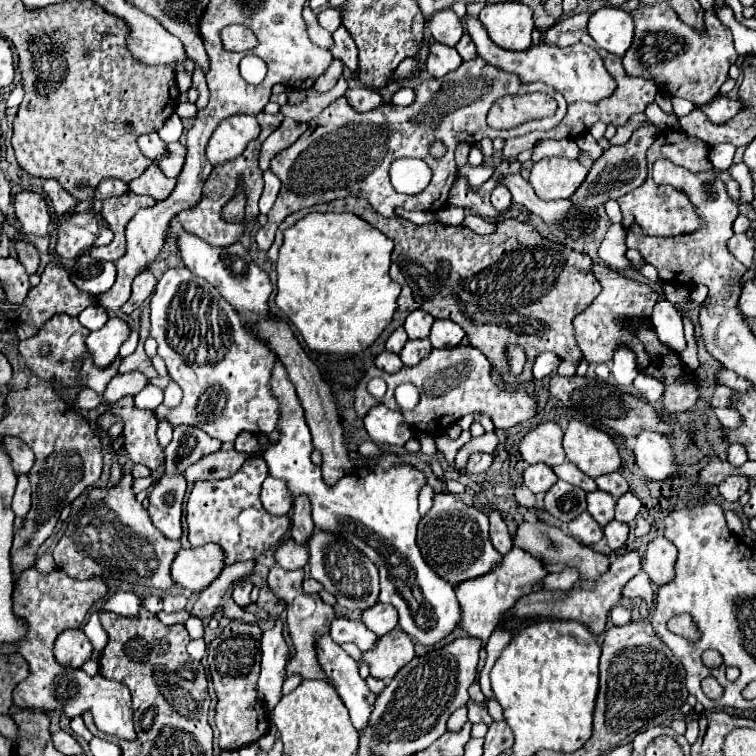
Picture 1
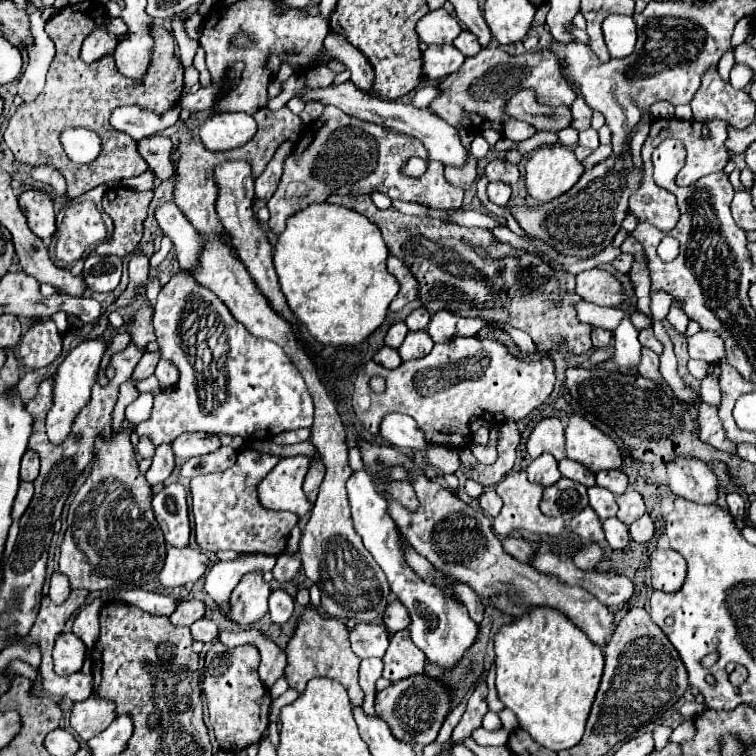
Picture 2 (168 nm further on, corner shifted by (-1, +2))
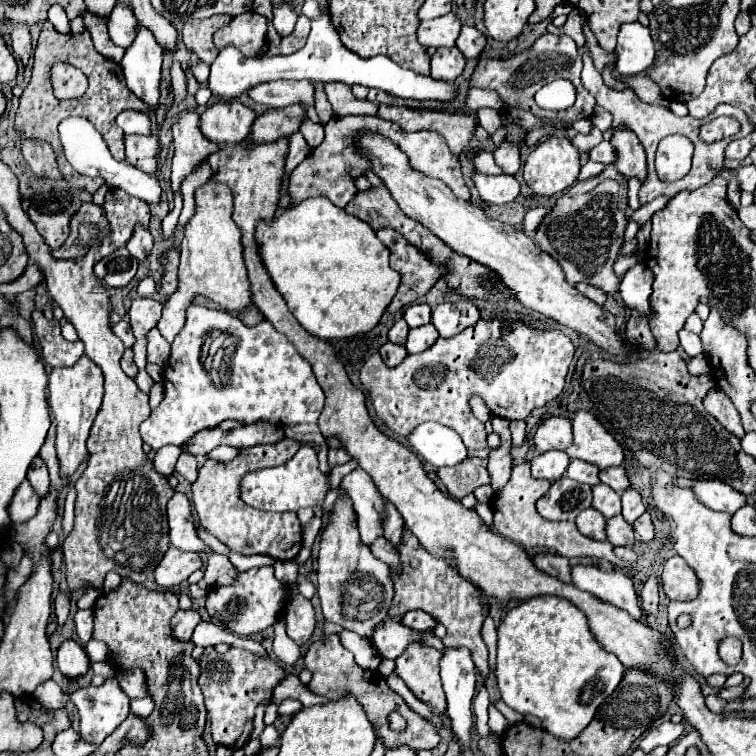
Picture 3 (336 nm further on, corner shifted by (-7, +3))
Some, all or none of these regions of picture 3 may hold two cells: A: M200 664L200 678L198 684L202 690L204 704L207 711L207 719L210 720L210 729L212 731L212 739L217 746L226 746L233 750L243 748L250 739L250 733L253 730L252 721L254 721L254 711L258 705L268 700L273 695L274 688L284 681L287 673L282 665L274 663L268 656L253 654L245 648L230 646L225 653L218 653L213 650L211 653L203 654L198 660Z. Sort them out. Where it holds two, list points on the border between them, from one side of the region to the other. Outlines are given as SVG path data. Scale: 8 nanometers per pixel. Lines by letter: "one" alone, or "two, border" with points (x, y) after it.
A: one

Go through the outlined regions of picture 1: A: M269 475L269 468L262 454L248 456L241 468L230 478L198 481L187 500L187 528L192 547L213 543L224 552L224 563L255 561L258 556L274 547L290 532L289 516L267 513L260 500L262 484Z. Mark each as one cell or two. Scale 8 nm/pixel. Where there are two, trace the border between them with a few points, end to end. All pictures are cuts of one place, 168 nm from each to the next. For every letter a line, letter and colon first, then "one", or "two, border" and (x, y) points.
A: one

